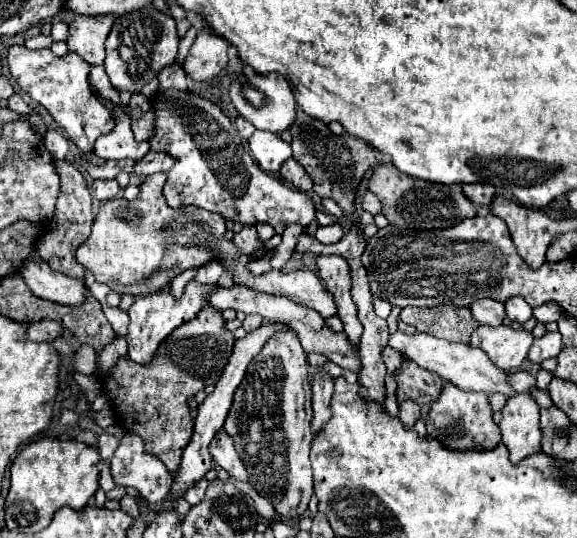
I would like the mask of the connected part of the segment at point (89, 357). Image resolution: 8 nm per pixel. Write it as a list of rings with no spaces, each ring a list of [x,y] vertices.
[[[81,345],[75,359],[73,359],[73,365],[77,371],[85,373],[85,375],[93,375],[95,373],[95,355],[97,351],[91,347],[91,345]]]

